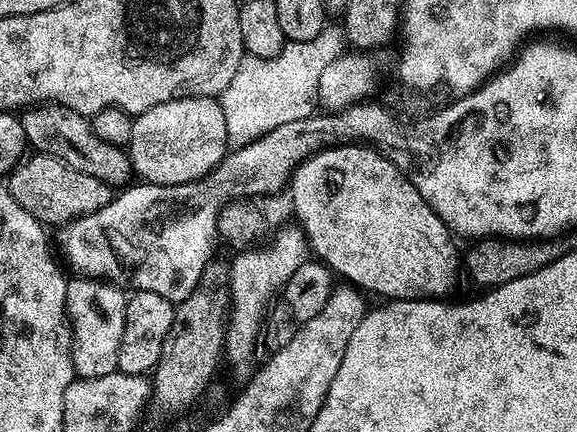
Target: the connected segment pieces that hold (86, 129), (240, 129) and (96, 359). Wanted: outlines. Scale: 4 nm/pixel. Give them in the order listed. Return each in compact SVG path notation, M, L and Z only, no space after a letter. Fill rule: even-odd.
M45 102L39 106L29 107L20 116L20 121L29 145L37 153L63 157L65 144L66 147L72 148L73 154L76 155L75 168L106 182L109 188L123 189L133 179L132 159L128 156L127 151L123 147L111 145L110 142L100 138L92 128L91 119L81 112L75 112L55 102Z
M326 26L310 42L287 41L274 58L245 55L238 70L234 70L234 78L230 78L230 86L218 97L222 114L226 114L229 145L242 148L286 122L298 122L298 118L313 115L318 108L318 78L322 78L322 70L330 62L345 55L344 44L343 27Z
M91 278L68 280L64 309L68 312L68 326L72 329L72 371L77 377L102 378L102 374L114 374L118 370L118 346L122 346L122 326L126 326L127 305L125 289L115 283Z

